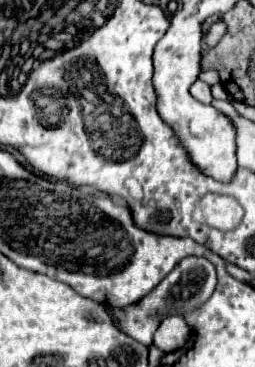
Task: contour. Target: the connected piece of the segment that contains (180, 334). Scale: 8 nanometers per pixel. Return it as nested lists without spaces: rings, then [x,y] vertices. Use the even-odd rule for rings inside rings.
[[[166,317],[158,331],[154,333],[154,345],[158,345],[162,351],[176,351],[188,343],[190,329],[184,317]]]

